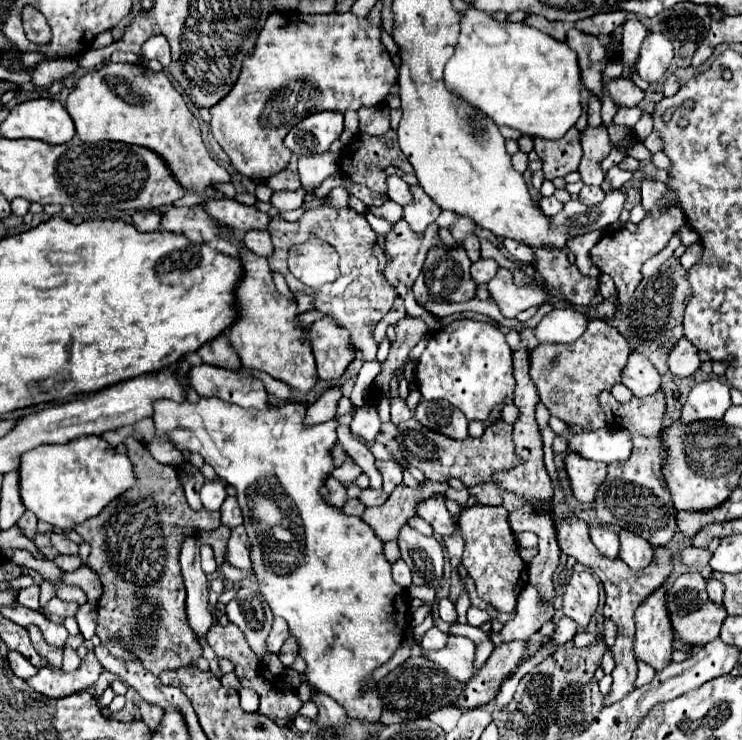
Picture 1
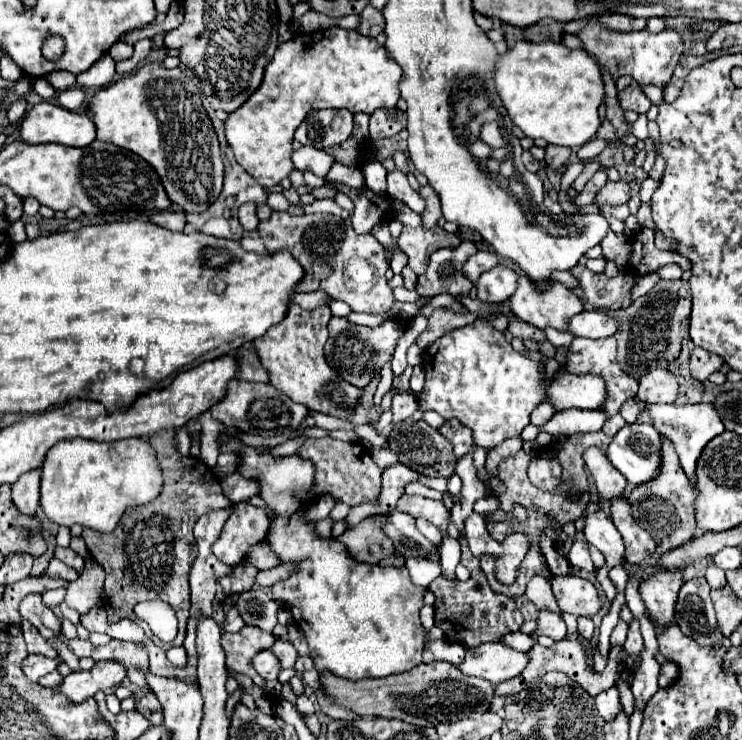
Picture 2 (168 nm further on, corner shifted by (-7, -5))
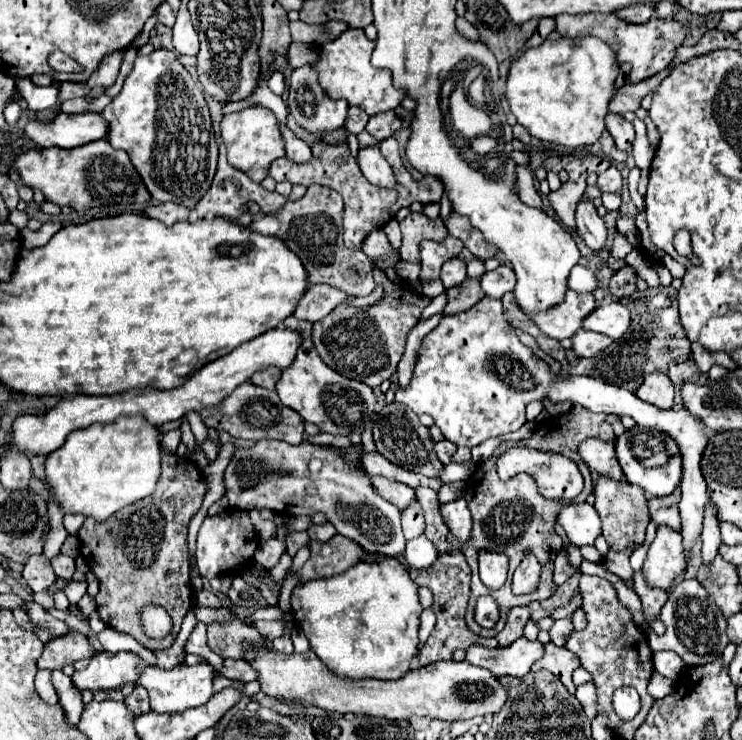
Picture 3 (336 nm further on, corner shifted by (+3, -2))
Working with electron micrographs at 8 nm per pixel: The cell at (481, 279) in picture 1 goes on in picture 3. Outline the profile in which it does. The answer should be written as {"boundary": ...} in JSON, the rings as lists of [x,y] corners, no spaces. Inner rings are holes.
{"boundary":[[[501,265],[495,271],[487,271],[481,277],[481,287],[487,297],[491,299],[501,299],[507,291],[513,291],[517,283],[515,271],[509,265]]]}

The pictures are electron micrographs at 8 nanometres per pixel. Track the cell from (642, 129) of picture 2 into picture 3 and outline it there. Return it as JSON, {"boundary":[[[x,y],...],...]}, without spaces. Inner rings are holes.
{"boundary":[[[635,119],[633,125],[635,125],[635,131],[637,131],[637,137],[635,137],[631,155],[635,157],[635,163],[637,163],[639,169],[647,169],[651,165],[651,159],[653,159],[653,147],[651,147],[651,143],[647,139],[645,123],[641,119]]]}

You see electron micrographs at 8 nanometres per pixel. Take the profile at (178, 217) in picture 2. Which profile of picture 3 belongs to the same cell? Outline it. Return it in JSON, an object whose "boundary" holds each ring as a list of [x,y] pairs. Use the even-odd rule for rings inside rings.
{"boundary":[[[159,203],[159,205],[149,205],[145,209],[145,215],[171,227],[177,221],[185,221],[189,217],[189,209],[183,205],[175,205],[175,203]]]}

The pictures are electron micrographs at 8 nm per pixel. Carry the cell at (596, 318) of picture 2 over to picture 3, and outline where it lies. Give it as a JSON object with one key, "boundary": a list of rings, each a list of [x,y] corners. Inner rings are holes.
{"boundary":[[[621,303],[611,305],[599,305],[593,315],[585,321],[585,329],[593,329],[599,333],[609,335],[611,339],[619,341],[631,327],[631,313]]]}

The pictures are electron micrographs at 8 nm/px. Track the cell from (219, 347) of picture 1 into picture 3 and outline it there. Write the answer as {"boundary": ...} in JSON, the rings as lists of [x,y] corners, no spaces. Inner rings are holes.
{"boundary":[[[269,369],[269,371],[259,371],[257,375],[253,375],[253,383],[259,385],[259,387],[265,387],[265,389],[275,389],[277,381],[281,377],[281,369]]]}

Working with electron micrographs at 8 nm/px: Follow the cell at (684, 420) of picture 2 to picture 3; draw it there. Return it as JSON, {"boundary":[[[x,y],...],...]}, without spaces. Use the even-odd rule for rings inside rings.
{"boundary":[[[483,297],[477,305],[463,313],[445,315],[439,325],[429,335],[425,335],[417,351],[411,385],[395,393],[395,401],[409,405],[417,415],[431,415],[435,419],[435,425],[443,431],[445,439],[469,449],[483,443],[485,439],[517,431],[525,423],[527,403],[543,401],[545,397],[551,403],[567,401],[595,413],[629,415],[641,427],[659,429],[677,439],[677,445],[681,447],[681,455],[685,459],[679,513],[687,571],[691,549],[701,537],[703,511],[709,495],[707,483],[701,473],[701,455],[707,445],[707,431],[697,415],[691,415],[685,407],[661,411],[659,407],[641,401],[637,395],[623,387],[613,387],[611,383],[603,383],[601,379],[585,375],[559,379],[549,371],[547,363],[537,359],[535,353],[519,341],[515,329],[503,317],[501,301],[489,297]]]}

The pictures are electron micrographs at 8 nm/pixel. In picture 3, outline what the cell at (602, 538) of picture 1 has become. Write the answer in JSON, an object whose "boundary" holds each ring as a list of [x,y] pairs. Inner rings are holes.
{"boundary":[[[569,503],[561,507],[557,523],[563,527],[567,539],[577,547],[593,545],[601,535],[601,519],[589,503]]]}

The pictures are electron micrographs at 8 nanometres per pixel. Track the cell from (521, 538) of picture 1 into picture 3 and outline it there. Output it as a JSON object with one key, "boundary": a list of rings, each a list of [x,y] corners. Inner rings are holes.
{"boundary":[[[559,619],[555,621],[555,625],[551,627],[551,641],[555,645],[565,645],[567,643],[567,637],[573,633],[573,623],[571,619]]]}

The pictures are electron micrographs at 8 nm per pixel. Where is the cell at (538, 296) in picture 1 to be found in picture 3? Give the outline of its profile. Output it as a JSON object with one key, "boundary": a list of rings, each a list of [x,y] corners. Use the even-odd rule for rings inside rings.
{"boundary":[[[567,291],[567,299],[561,307],[553,307],[553,311],[545,311],[545,315],[537,315],[535,325],[549,335],[551,339],[563,341],[573,337],[583,329],[583,321],[597,309],[597,299],[593,293],[575,293]]]}

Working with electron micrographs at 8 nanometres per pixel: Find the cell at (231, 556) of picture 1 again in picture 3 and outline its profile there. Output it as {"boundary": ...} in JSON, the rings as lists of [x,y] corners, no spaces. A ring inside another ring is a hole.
{"boundary":[[[271,537],[269,541],[265,541],[265,543],[259,545],[255,559],[257,559],[257,563],[261,563],[263,567],[273,569],[273,567],[279,563],[281,555],[285,553],[285,549],[287,549],[287,547],[285,547],[285,541],[281,541],[281,539],[277,539],[277,537]]]}

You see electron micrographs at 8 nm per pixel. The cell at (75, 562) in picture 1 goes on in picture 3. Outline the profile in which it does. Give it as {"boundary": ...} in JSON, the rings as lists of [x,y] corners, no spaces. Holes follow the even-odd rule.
{"boundary":[[[33,555],[33,559],[29,559],[25,563],[25,569],[23,569],[23,577],[27,579],[29,587],[37,593],[37,591],[43,591],[43,589],[49,589],[53,583],[55,583],[55,573],[53,573],[53,567],[51,563],[45,559],[45,555]]]}

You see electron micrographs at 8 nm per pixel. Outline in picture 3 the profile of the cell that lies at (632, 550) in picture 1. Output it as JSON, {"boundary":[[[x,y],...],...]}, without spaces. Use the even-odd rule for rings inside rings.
{"boundary":[[[601,475],[595,481],[595,509],[603,523],[603,537],[607,539],[609,547],[615,551],[627,549],[627,547],[639,547],[645,539],[645,529],[649,525],[649,505],[645,497],[645,489],[639,485],[633,485],[625,479],[615,481],[605,475]]]}

